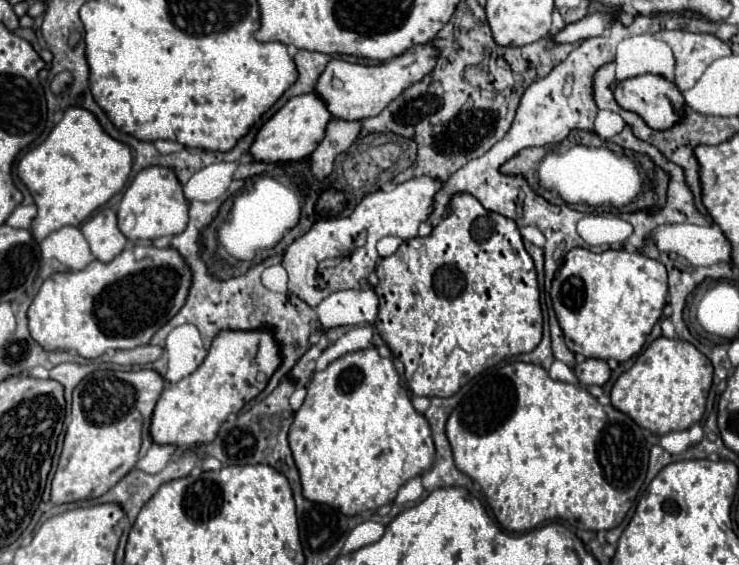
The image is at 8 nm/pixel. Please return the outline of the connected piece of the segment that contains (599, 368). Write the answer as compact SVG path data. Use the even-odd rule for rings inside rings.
M586 359L574 367L580 385L604 385L610 379L610 367L602 359Z

